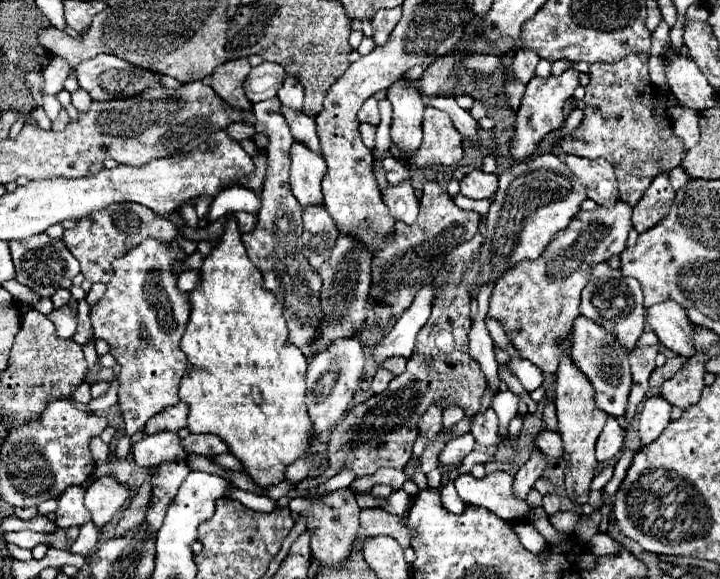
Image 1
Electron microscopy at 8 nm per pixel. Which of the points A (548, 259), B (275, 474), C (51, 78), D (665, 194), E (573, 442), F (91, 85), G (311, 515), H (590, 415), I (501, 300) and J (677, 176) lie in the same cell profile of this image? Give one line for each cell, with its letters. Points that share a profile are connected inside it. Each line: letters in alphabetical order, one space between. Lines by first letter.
A I
B
C
D
E H
F
G
J

